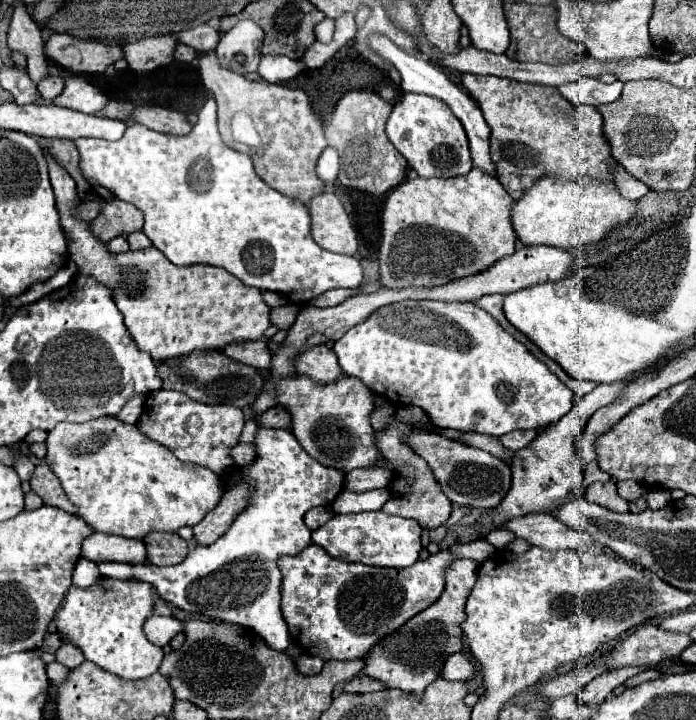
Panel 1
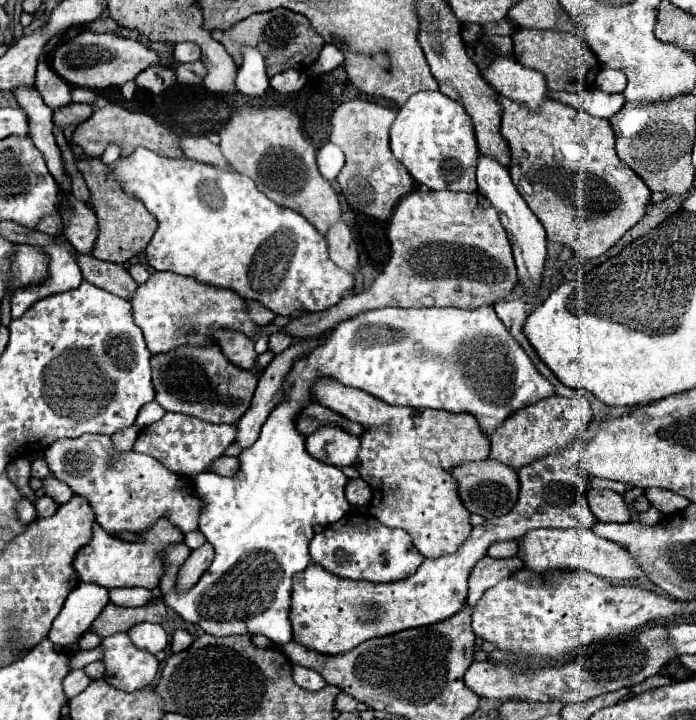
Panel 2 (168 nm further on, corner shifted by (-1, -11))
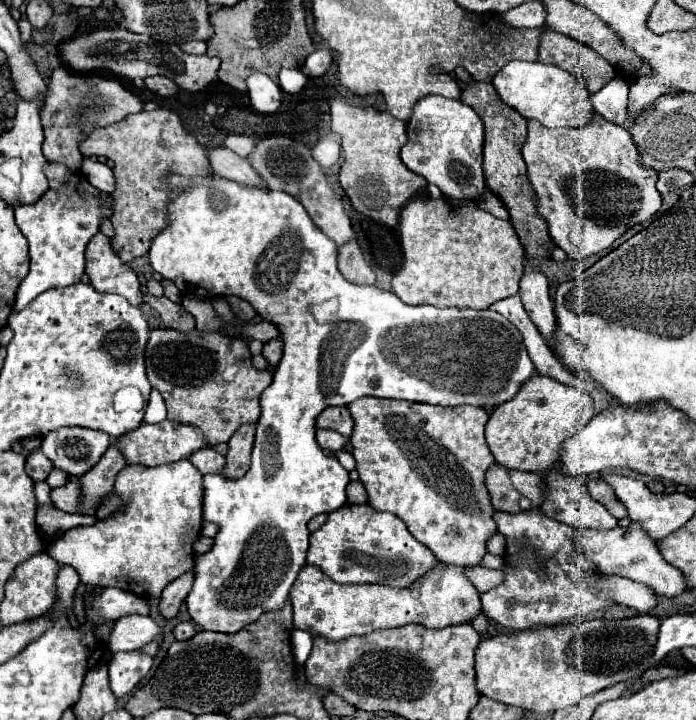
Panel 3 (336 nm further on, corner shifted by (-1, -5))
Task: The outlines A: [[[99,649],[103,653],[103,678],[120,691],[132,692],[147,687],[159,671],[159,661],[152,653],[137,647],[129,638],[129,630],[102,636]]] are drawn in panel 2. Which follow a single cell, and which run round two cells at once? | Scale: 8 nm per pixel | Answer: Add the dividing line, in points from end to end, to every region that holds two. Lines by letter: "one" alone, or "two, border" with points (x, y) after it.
A: one

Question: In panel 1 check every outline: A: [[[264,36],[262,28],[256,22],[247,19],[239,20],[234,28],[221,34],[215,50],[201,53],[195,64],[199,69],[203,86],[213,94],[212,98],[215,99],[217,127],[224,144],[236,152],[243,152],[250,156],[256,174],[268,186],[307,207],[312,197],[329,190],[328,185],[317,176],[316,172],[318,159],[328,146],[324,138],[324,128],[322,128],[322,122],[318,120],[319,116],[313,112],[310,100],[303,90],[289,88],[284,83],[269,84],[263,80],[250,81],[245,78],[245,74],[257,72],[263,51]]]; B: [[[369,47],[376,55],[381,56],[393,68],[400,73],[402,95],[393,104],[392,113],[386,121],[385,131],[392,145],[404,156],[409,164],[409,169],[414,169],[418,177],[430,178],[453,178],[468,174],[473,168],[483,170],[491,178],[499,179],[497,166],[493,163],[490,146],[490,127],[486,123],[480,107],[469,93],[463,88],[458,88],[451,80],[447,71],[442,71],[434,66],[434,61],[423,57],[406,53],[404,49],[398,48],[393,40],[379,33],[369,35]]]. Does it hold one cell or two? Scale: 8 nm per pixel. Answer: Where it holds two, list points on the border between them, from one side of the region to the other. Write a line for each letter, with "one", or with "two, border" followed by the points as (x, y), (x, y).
A: two, border (215, 50), (216, 58), (224, 66), (243, 76)
B: two, border (402, 92), (413, 91), (434, 95), (450, 108), (467, 137), (473, 167)

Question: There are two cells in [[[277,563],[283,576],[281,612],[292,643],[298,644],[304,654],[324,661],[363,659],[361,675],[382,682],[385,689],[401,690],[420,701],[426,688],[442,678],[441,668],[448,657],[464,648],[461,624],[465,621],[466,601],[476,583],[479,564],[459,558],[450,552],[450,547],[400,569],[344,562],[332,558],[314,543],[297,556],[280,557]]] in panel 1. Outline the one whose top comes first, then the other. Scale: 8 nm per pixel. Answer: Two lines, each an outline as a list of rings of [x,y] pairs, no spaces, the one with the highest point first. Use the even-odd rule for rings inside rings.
[[[310,543],[297,556],[278,560],[283,576],[281,612],[293,644],[321,660],[363,659],[369,648],[440,599],[448,567],[459,557],[444,548],[412,566],[390,569],[344,562]]]
[[[459,558],[448,567],[445,588],[440,599],[413,618],[387,634],[369,648],[361,675],[372,677],[384,684],[385,689],[398,689],[415,700],[422,700],[426,688],[441,679],[441,668],[451,654],[464,648],[461,624],[465,621],[465,606],[477,579],[478,562]]]

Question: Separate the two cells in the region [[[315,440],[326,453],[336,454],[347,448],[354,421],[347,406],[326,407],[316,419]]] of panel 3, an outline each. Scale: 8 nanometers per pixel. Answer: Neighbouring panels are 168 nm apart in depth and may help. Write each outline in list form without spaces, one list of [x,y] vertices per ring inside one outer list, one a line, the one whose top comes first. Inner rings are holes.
[[[330,406],[317,416],[316,426],[338,431],[349,439],[354,428],[354,421],[347,406]]]
[[[316,429],[315,440],[317,440],[317,444],[324,452],[330,454],[336,454],[337,451],[342,451],[349,445],[348,438],[331,429]]]

